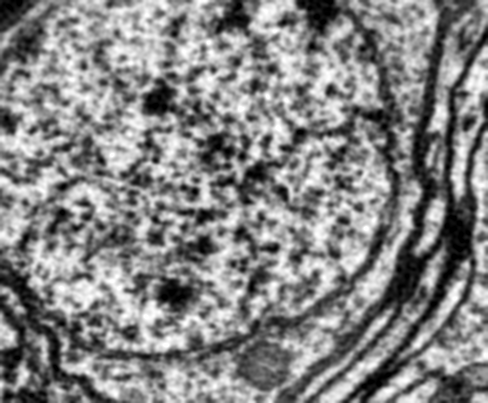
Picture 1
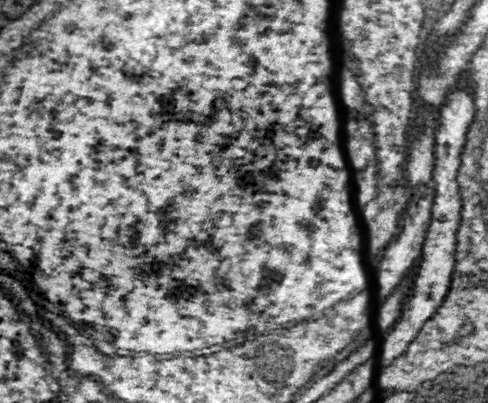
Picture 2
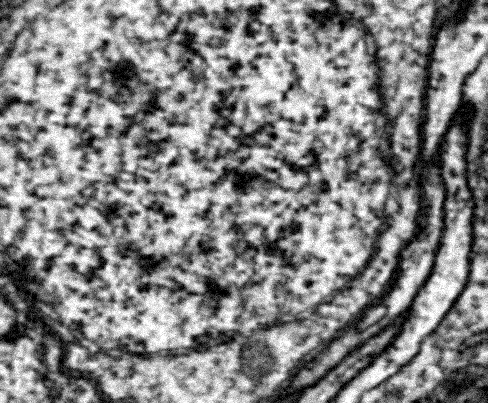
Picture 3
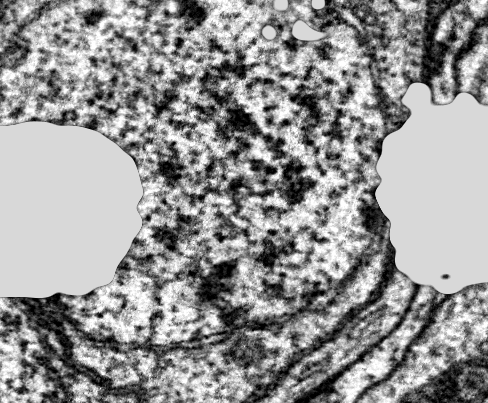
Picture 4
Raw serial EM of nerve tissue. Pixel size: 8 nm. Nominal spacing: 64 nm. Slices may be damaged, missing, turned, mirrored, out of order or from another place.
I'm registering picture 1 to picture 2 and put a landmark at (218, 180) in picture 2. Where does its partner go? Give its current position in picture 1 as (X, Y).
(205, 181)

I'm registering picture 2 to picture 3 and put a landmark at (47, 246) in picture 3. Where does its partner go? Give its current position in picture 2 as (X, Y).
(56, 245)

